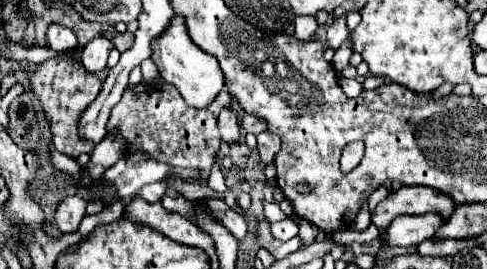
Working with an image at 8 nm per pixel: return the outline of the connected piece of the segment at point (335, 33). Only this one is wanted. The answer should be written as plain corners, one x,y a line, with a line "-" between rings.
338,18
328,28
328,42
326,42
326,46
338,50
348,38
350,38
350,30
346,26
346,18

